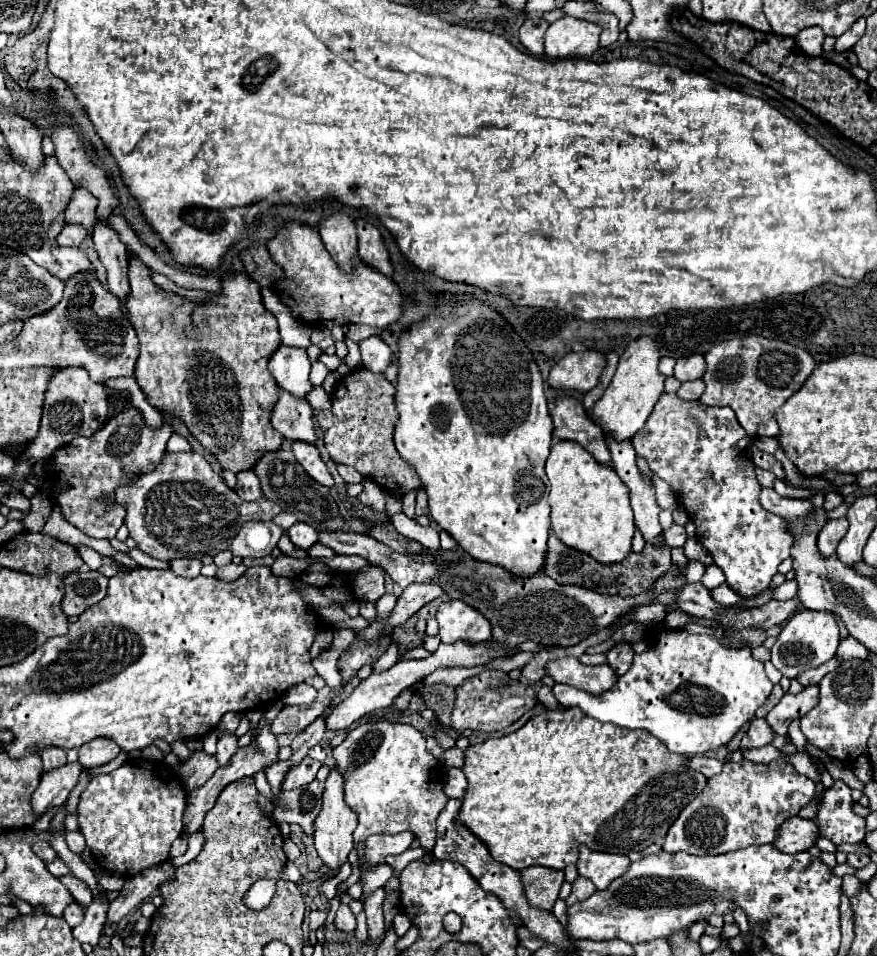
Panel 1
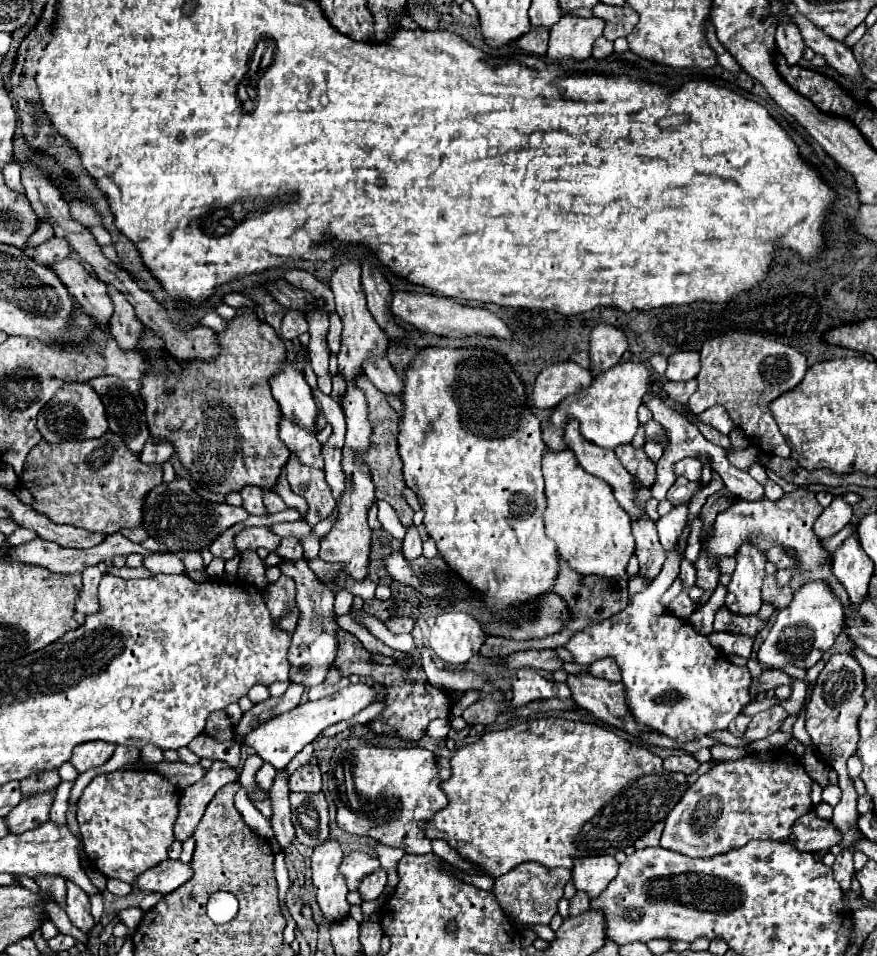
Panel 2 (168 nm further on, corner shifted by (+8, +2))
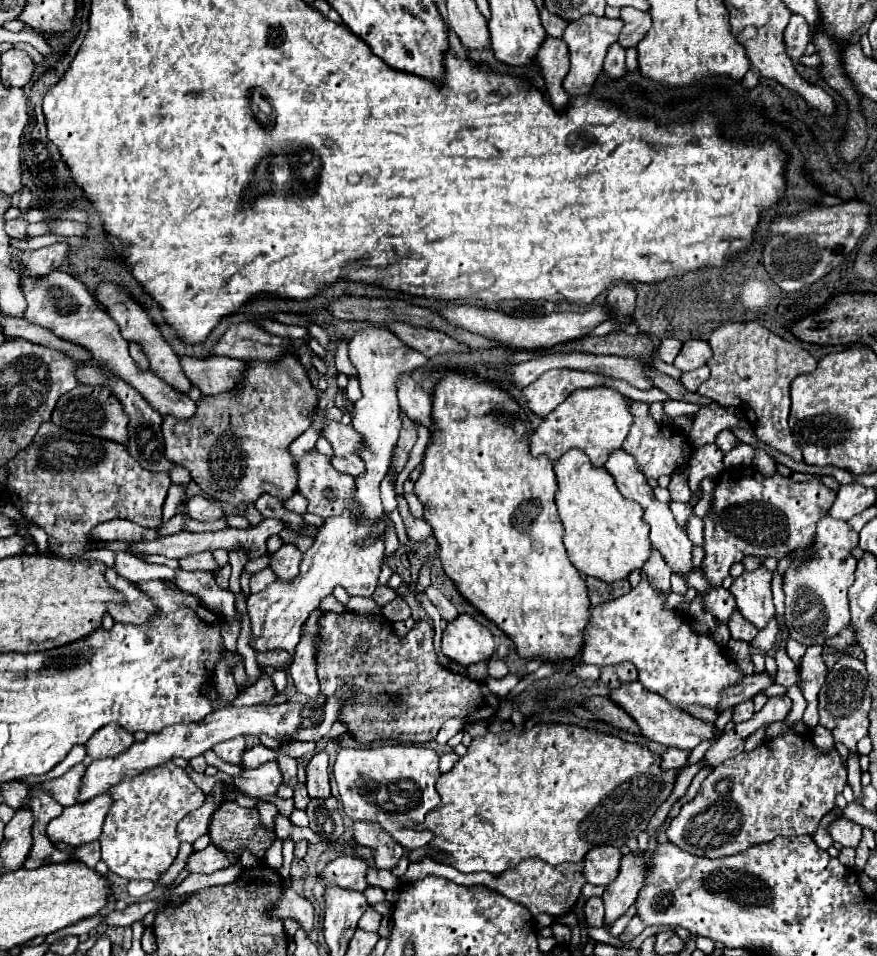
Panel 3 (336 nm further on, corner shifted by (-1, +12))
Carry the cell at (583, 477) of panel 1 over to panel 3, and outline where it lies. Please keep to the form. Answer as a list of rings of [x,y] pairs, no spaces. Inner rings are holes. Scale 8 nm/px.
[[[583,450],[565,452],[555,462],[555,476],[557,476],[557,484],[559,484],[555,502],[557,502],[561,524],[565,528],[563,542],[565,542],[565,548],[567,548],[567,554],[569,554],[569,560],[573,562],[573,566],[579,572],[583,572],[585,576],[595,576],[605,582],[615,582],[615,580],[627,578],[631,570],[641,568],[651,552],[649,526],[641,520],[641,516],[643,516],[641,506],[637,506],[637,502],[633,502],[633,500],[621,498],[621,492],[617,490],[613,476],[609,476],[605,468],[593,466],[589,462],[589,458],[583,454]]]

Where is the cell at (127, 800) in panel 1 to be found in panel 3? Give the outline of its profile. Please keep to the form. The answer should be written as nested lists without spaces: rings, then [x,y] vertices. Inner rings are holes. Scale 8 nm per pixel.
[[[167,762],[165,766],[157,766],[157,770],[149,770],[149,774],[123,778],[121,786],[109,790],[109,796],[113,804],[99,838],[103,862],[121,878],[157,882],[177,858],[181,844],[177,838],[177,824],[185,814],[203,804],[205,794],[193,784],[183,768]]]

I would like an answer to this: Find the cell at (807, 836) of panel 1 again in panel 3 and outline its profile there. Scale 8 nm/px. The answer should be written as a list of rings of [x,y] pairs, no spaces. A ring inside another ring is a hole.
[[[835,818],[831,824],[829,824],[829,836],[843,844],[843,846],[851,846],[851,848],[857,848],[859,840],[861,840],[861,826],[855,824],[853,820],[847,820],[847,818]]]

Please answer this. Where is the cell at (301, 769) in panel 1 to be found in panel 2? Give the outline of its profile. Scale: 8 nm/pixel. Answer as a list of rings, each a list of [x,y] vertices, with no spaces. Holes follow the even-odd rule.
[[[304,764],[290,776],[290,792],[314,794],[322,790],[322,774],[318,766]]]

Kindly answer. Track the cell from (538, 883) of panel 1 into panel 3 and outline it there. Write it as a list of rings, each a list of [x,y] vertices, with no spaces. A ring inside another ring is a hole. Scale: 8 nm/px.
[[[421,858],[421,862],[411,862],[407,872],[399,880],[413,882],[413,880],[425,878],[429,874],[435,874],[435,876],[443,876],[443,878],[453,880],[455,884],[463,884],[463,886],[483,884],[483,886],[489,886],[491,890],[503,894],[505,898],[525,906],[533,916],[549,914],[549,916],[557,918],[557,916],[571,912],[571,908],[575,906],[575,902],[579,898],[581,886],[585,884],[581,870],[583,870],[583,866],[575,864],[575,862],[563,862],[557,866],[549,866],[547,862],[541,862],[539,858],[525,858],[525,862],[519,862],[519,866],[505,870],[505,874],[501,874],[501,878],[493,878],[493,874],[461,874],[453,866],[445,866],[443,862],[437,862],[431,858]]]

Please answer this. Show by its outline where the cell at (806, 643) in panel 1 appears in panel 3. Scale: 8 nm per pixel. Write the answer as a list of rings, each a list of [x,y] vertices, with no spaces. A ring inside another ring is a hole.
[[[821,518],[817,524],[817,534],[815,534],[815,554],[807,560],[803,560],[803,550],[797,550],[793,554],[793,564],[783,576],[783,590],[785,590],[785,624],[789,628],[789,636],[805,646],[825,646],[825,642],[833,636],[837,636],[845,626],[849,626],[849,600],[847,600],[847,590],[853,584],[853,572],[857,560],[851,556],[851,550],[857,546],[859,534],[853,532],[843,520],[835,518]]]

